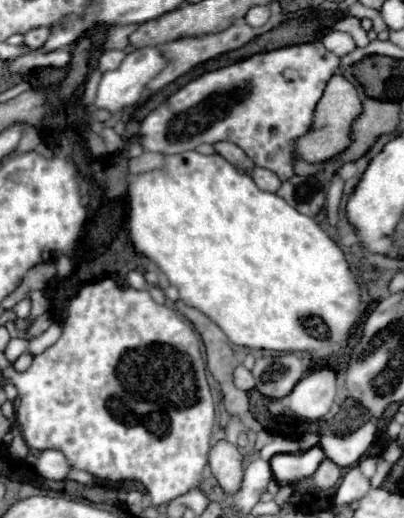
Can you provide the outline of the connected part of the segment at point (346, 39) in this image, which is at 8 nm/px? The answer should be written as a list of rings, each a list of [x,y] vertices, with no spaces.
[[[344,31],[326,33],[326,35],[322,37],[322,43],[326,45],[326,49],[330,49],[330,51],[332,51],[334,55],[338,55],[338,57],[344,57],[344,55],[348,55],[350,51],[356,49],[354,39],[352,39],[348,33],[344,33]]]

